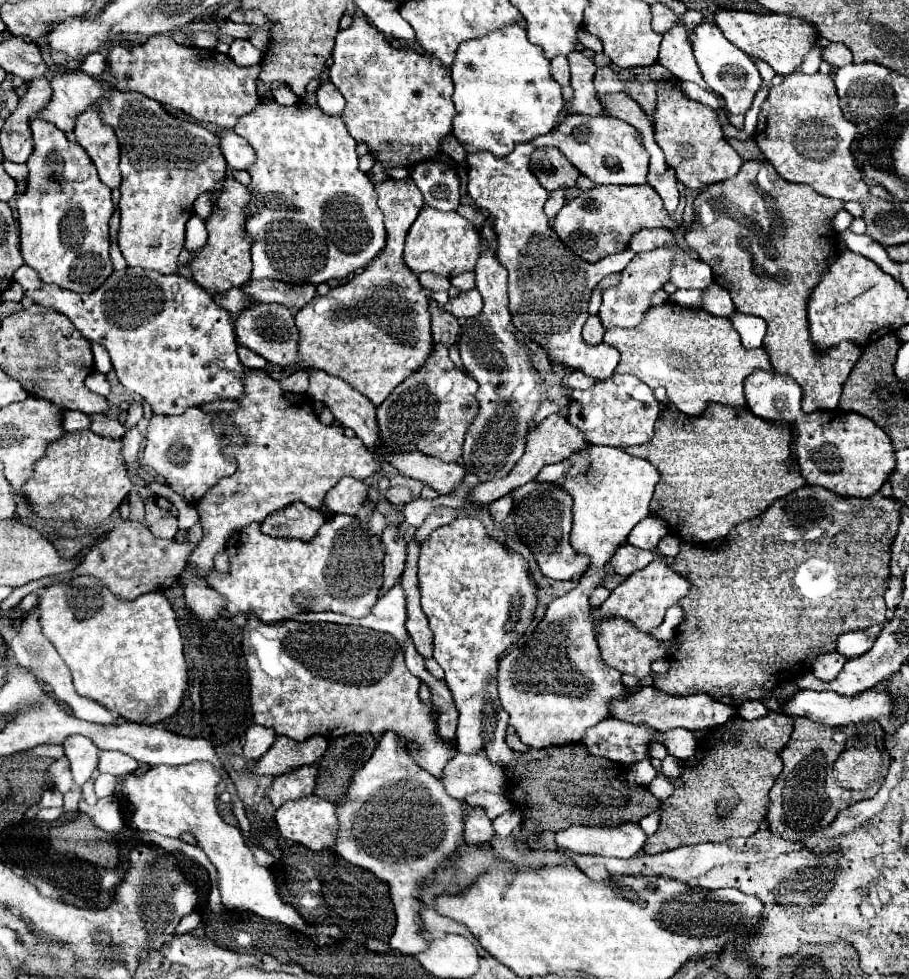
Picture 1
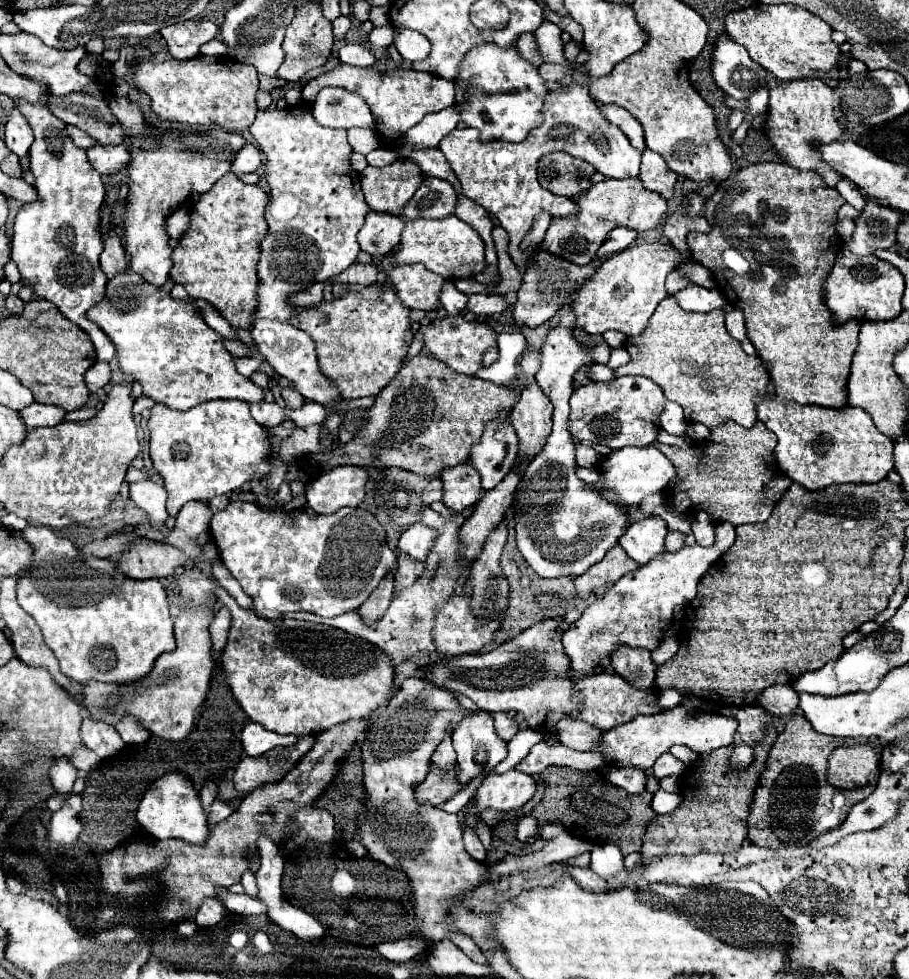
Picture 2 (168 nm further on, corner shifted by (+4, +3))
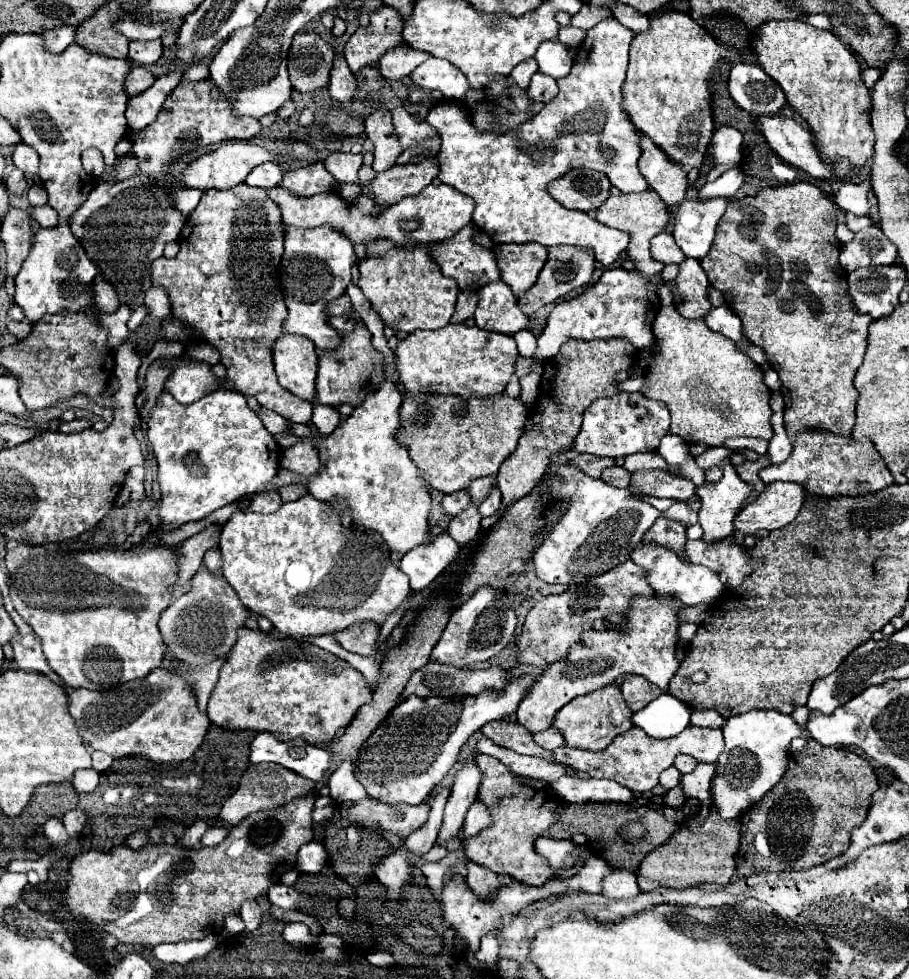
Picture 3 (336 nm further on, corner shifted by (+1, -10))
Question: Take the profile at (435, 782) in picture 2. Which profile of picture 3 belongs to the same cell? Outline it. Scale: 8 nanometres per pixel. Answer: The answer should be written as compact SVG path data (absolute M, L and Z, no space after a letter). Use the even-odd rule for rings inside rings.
M368 799L368 801L358 801L350 809L350 815L358 825L366 829L390 831L408 837L426 823L428 811L430 805L426 801L420 805L404 805L404 803L384 805L376 799Z

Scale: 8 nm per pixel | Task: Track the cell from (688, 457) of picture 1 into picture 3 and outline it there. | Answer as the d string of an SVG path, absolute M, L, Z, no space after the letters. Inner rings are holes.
M766 453L766 455L760 455L756 461L744 461L744 463L740 463L740 477L742 477L746 483L752 483L752 487L754 487L752 495L748 497L750 503L752 503L752 501L764 491L764 487L766 487L764 481L758 477L758 471L764 469L766 465L770 465L768 453Z

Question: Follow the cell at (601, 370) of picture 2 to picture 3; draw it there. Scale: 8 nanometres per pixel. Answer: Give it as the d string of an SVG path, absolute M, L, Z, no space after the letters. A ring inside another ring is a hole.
M638 377L638 379L626 379L622 383L618 383L620 391L642 391L646 385L646 379L644 377Z

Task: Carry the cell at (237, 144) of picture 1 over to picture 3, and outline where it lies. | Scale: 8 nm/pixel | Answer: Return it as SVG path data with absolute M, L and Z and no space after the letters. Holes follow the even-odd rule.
M260 163L260 165L256 165L256 167L248 173L246 183L248 183L250 187L268 189L268 187L280 185L282 175L284 175L284 171L280 169L278 163Z

